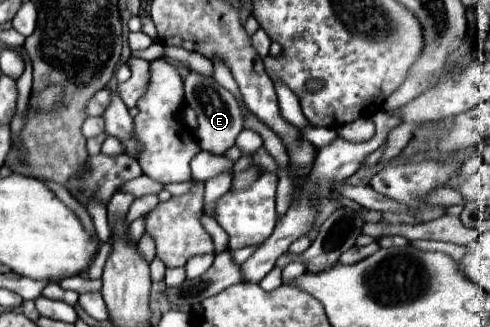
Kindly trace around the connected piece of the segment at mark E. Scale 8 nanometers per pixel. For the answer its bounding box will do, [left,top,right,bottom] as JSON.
[184,71,242,155]

